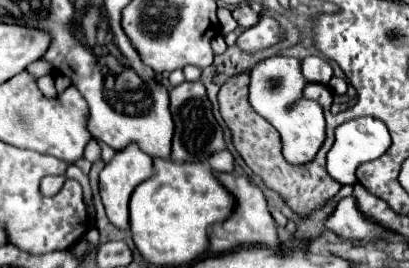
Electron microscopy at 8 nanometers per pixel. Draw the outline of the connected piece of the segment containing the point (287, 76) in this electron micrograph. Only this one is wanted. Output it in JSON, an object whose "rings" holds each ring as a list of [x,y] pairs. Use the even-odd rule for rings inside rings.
{"rings":[[[275,56],[263,60],[253,68],[251,72],[251,84],[249,84],[249,102],[257,114],[261,114],[265,120],[269,120],[277,132],[283,138],[283,156],[289,164],[309,164],[317,156],[319,146],[323,146],[325,140],[325,118],[323,110],[317,102],[303,98],[303,88],[307,80],[301,74],[301,62],[291,56]],[[289,104],[295,104],[293,110],[289,110]]]}

